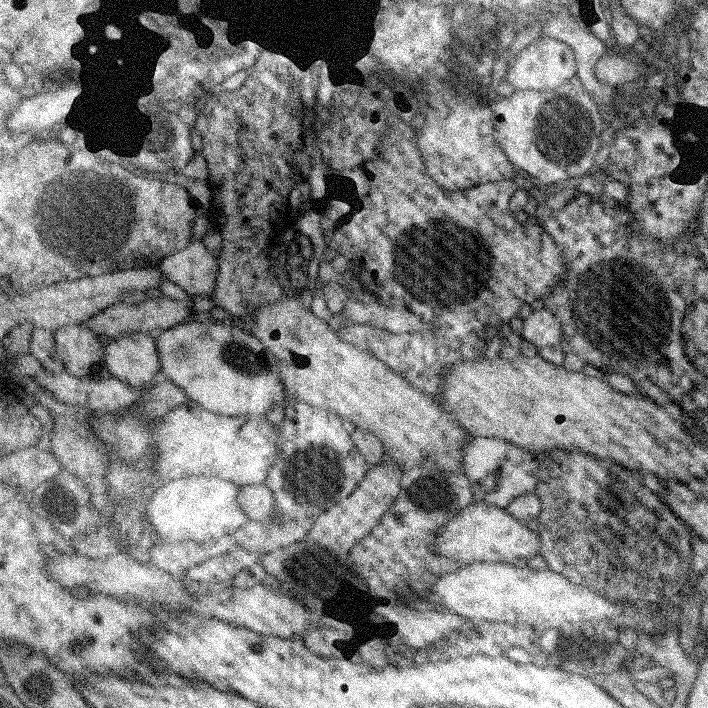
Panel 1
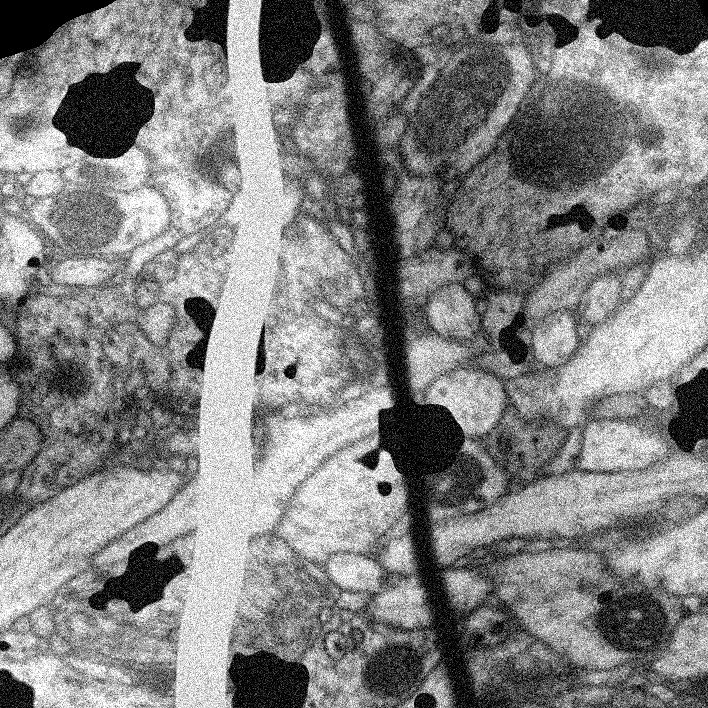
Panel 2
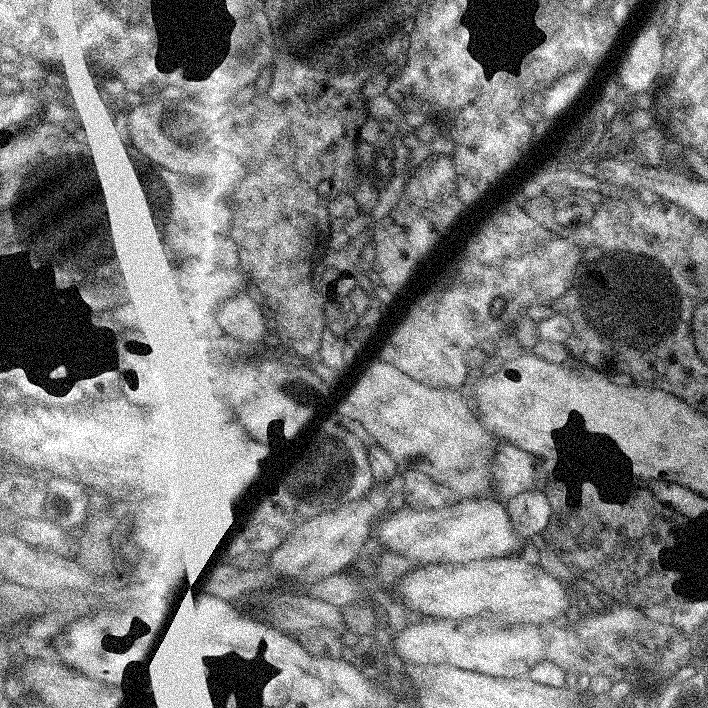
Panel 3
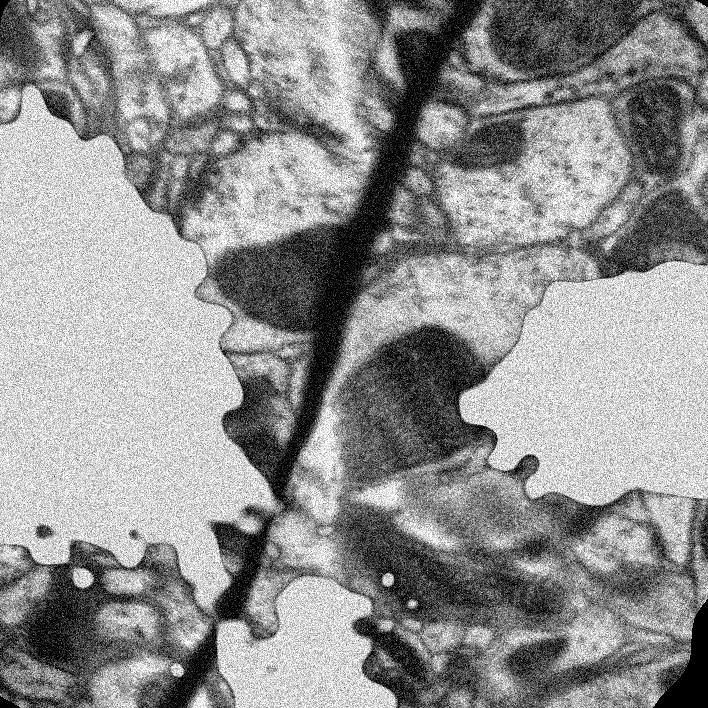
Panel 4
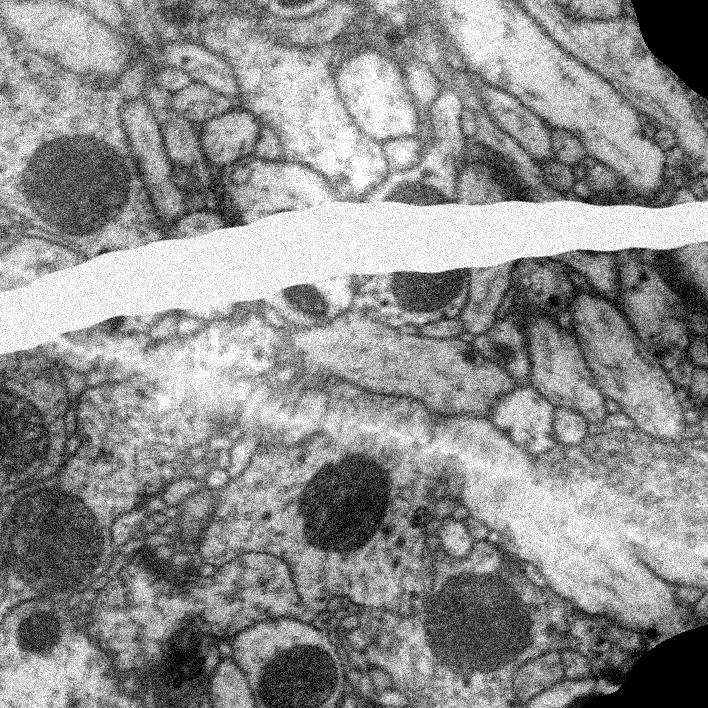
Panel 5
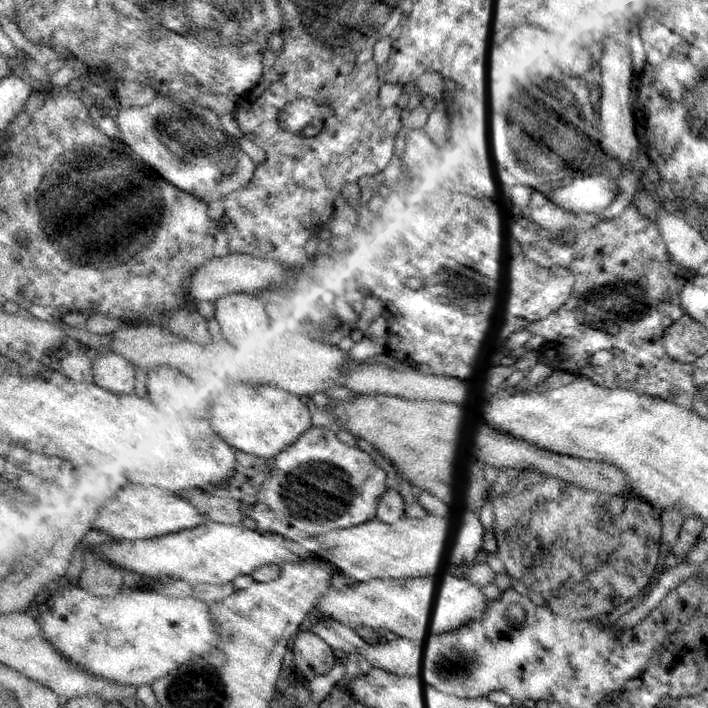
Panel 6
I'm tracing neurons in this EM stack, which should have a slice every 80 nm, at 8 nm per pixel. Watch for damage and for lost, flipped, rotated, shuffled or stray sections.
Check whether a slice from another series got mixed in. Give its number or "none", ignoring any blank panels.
4

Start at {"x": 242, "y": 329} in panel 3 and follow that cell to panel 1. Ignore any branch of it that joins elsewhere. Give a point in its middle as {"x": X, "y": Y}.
{"x": 194, "y": 268}

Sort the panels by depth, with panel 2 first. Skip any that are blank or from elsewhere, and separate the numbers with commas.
2, 6, 3, 5, 1

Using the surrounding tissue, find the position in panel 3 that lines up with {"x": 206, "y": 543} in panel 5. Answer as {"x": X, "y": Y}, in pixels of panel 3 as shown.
{"x": 423, "y": 160}

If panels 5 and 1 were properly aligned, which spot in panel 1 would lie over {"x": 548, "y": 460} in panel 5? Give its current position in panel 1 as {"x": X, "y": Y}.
{"x": 545, "y": 471}

